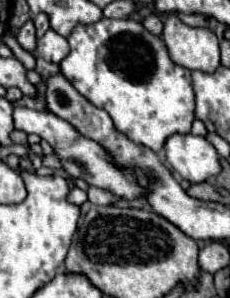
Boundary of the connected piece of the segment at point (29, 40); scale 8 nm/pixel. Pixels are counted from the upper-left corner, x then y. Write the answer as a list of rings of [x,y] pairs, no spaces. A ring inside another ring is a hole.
[[[28,19],[28,21],[18,29],[16,39],[18,39],[18,43],[20,43],[26,51],[34,51],[34,49],[36,49],[36,33],[34,33],[34,23],[32,23],[32,19]]]

